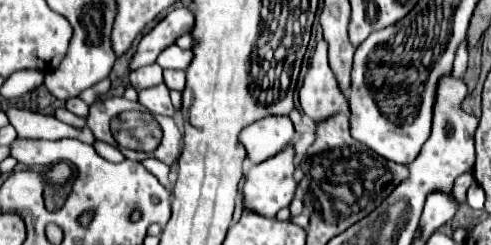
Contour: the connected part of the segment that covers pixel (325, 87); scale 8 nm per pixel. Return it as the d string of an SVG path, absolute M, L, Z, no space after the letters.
M319 41L311 57L311 67L299 89L299 101L305 115L313 121L331 117L337 111L349 115L349 103L341 95L335 75L327 63L327 41Z

